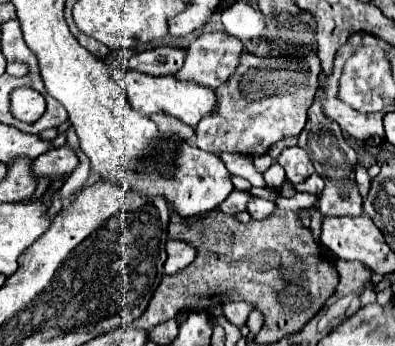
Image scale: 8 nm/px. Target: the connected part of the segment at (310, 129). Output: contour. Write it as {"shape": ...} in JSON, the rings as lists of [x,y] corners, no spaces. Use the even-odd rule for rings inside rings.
{"shape":[[[316,99],[314,105],[308,109],[308,123],[298,137],[298,147],[302,147],[304,151],[312,151],[312,163],[328,187],[320,193],[320,199],[318,199],[318,209],[320,209],[322,217],[360,215],[362,197],[354,183],[354,167],[358,163],[356,151],[342,137],[340,125],[336,125],[332,119],[324,117],[324,113],[320,109],[320,99]]]}

